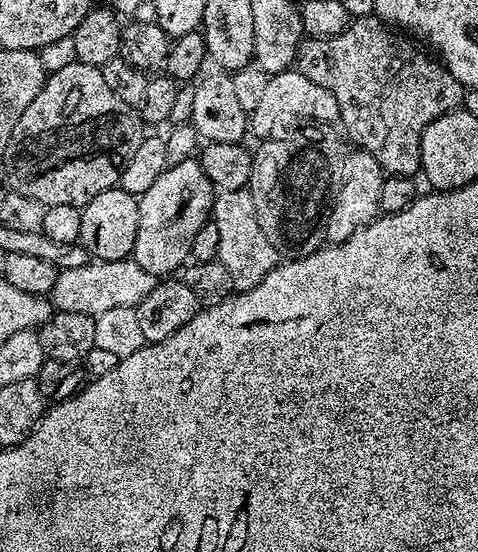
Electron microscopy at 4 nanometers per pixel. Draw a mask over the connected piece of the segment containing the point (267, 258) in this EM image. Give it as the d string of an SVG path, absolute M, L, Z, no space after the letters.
M248 188L216 192L212 202L210 223L218 226L218 254L216 259L226 266L230 273L230 282L236 292L254 290L266 278L276 265L281 263L282 257L278 250L262 234L262 226L258 226L258 218L254 214L254 198Z

